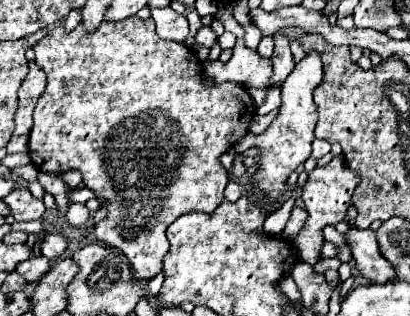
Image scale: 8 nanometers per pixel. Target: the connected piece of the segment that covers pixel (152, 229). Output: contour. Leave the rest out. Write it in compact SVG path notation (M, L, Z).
M128 17L124 21L102 21L96 31L84 31L84 25L78 23L74 31L66 31L64 25L52 29L44 39L40 39L34 45L36 53L36 63L44 73L48 75L48 85L44 93L40 95L36 109L34 109L34 127L30 131L28 139L28 155L32 159L32 165L38 171L46 173L66 173L70 169L78 169L82 173L84 185L92 189L98 199L104 199L106 207L106 217L94 225L94 237L106 245L112 245L120 249L128 261L132 263L134 269L134 279L140 283L146 283L154 279L162 271L162 257L168 251L168 239L166 239L166 229L172 221L176 221L180 215L190 213L190 211L202 211L202 213L212 213L222 201L224 201L224 187L228 183L228 171L220 163L220 157L230 151L246 133L252 117L256 115L256 105L248 93L246 87L238 83L222 83L222 85L210 85L206 87L204 83L204 73L202 73L202 63L196 57L194 49L178 43L178 41L168 41L160 39L154 31L154 21L152 19L140 19L140 17Z

